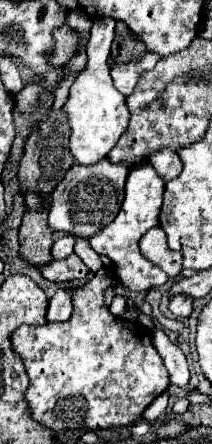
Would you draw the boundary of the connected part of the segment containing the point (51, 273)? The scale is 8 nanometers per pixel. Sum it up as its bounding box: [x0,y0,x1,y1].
[38,255,88,283]

